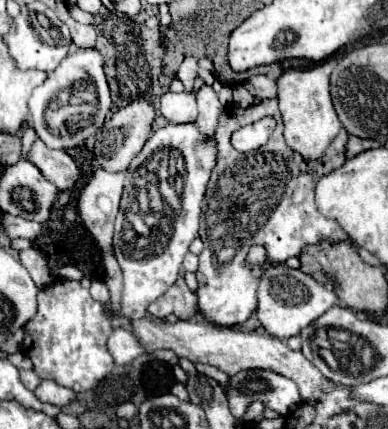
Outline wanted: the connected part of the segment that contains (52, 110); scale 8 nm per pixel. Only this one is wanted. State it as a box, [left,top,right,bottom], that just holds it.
[28,49,112,149]

